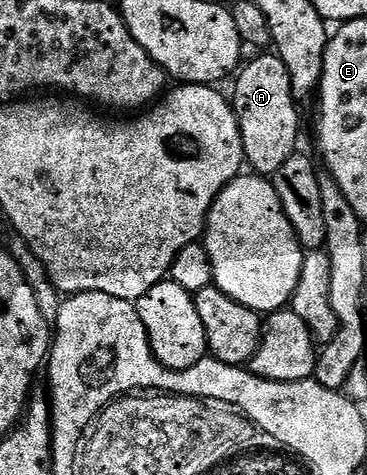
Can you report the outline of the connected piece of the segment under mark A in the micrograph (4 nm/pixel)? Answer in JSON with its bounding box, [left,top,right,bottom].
[231,52,301,176]

